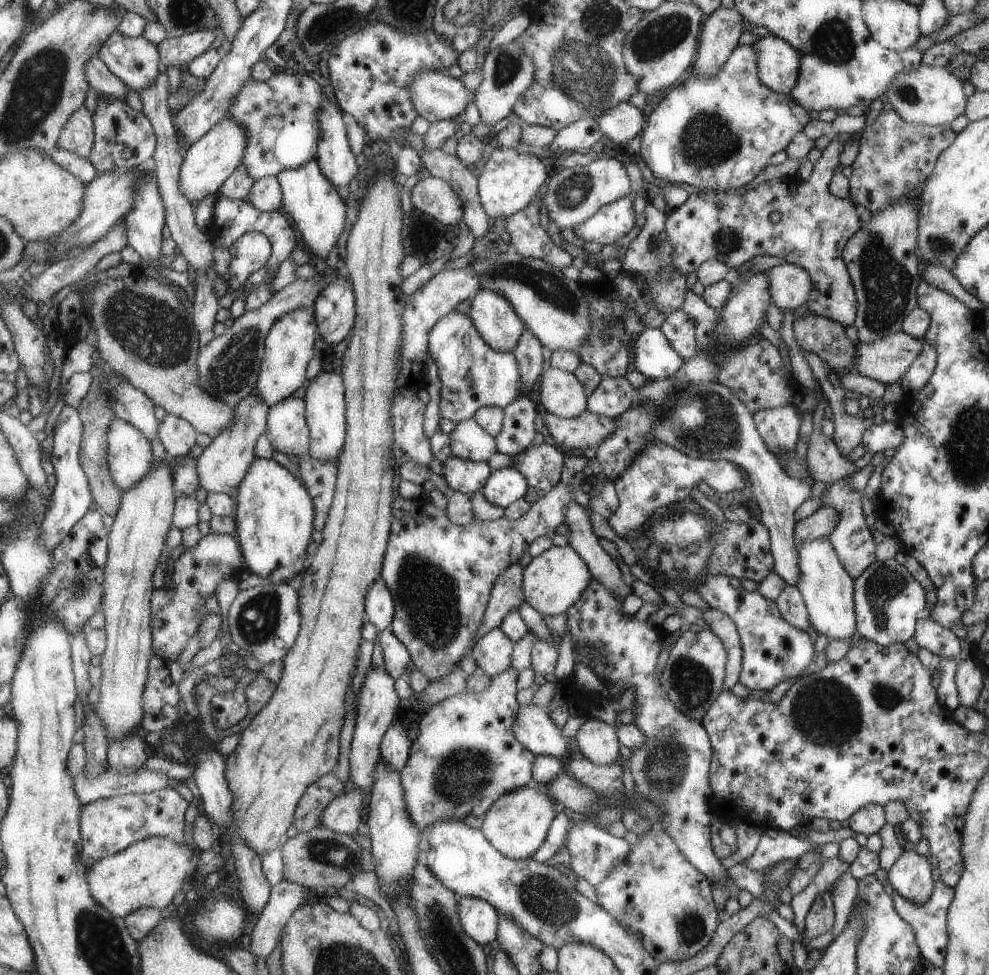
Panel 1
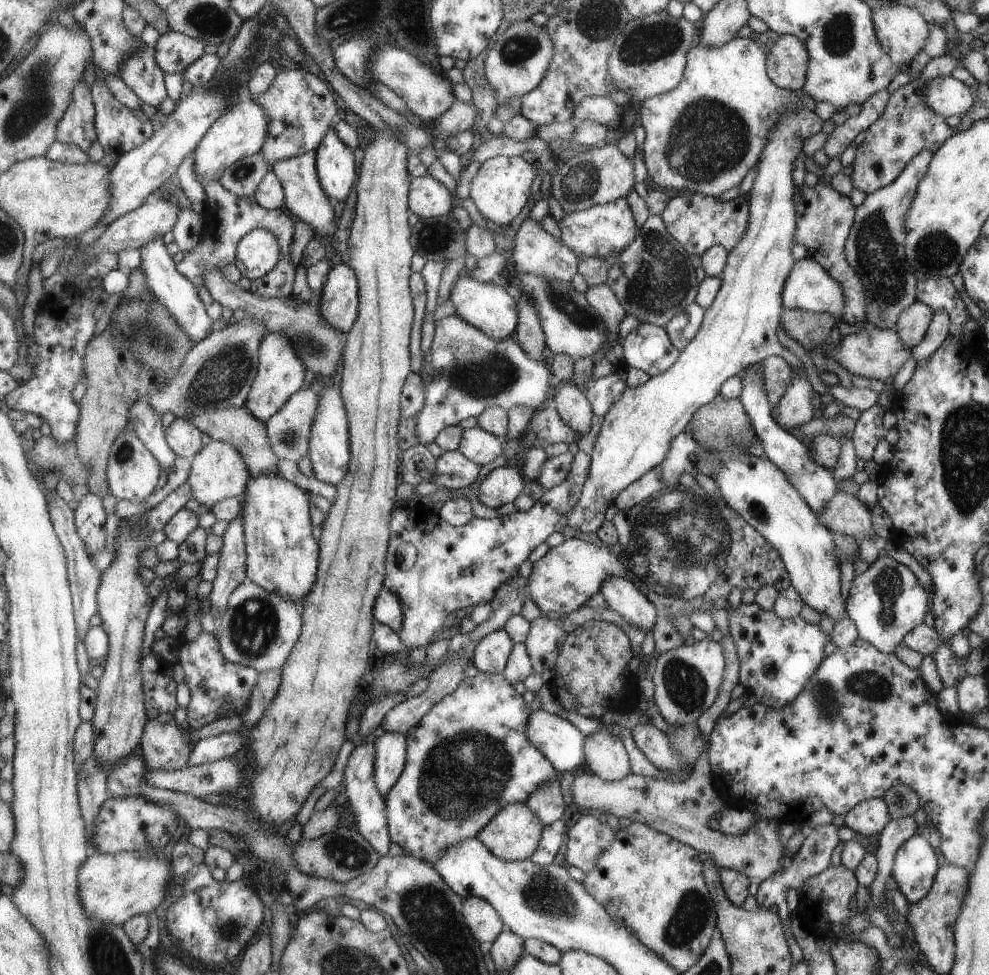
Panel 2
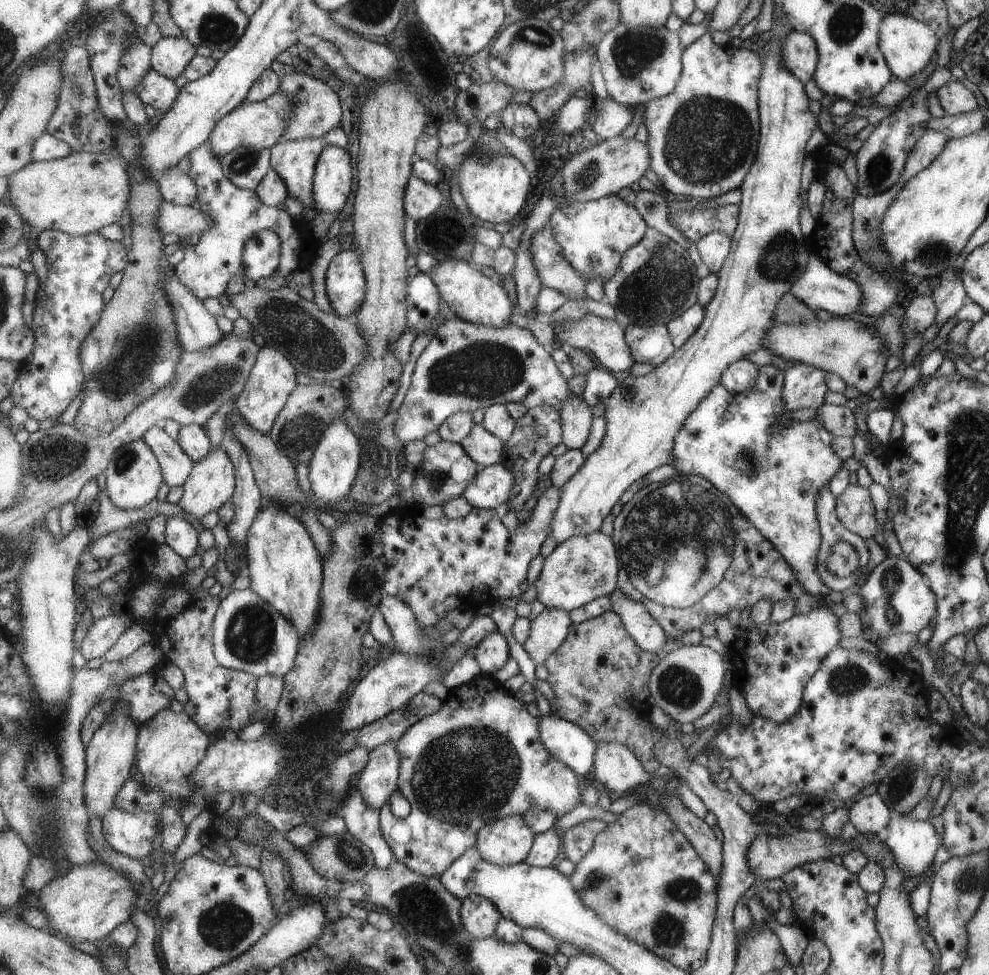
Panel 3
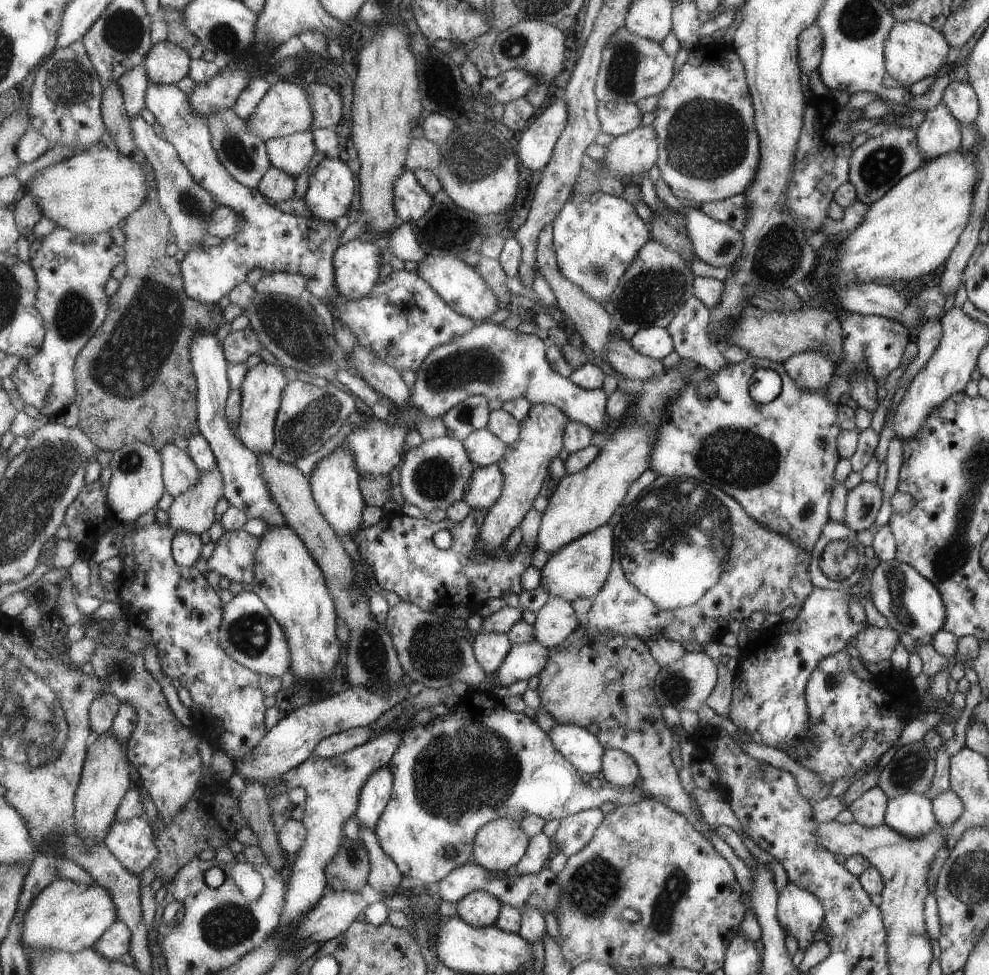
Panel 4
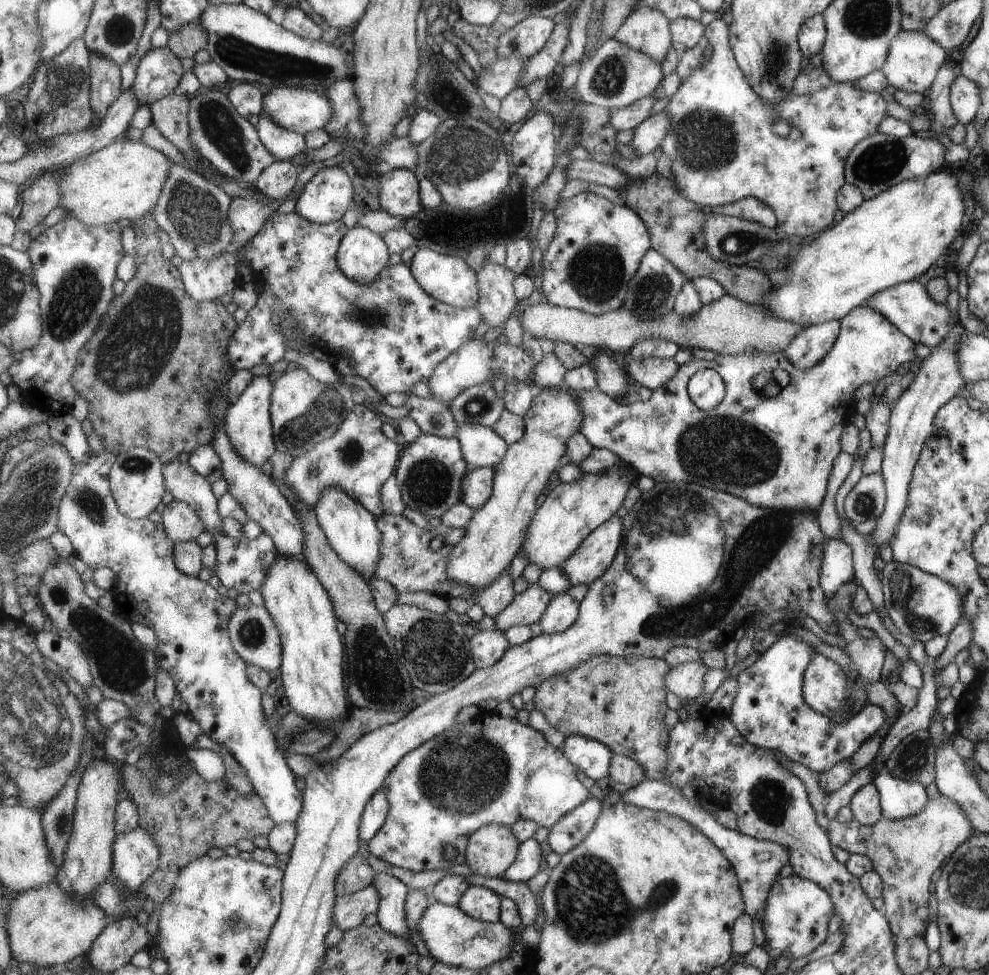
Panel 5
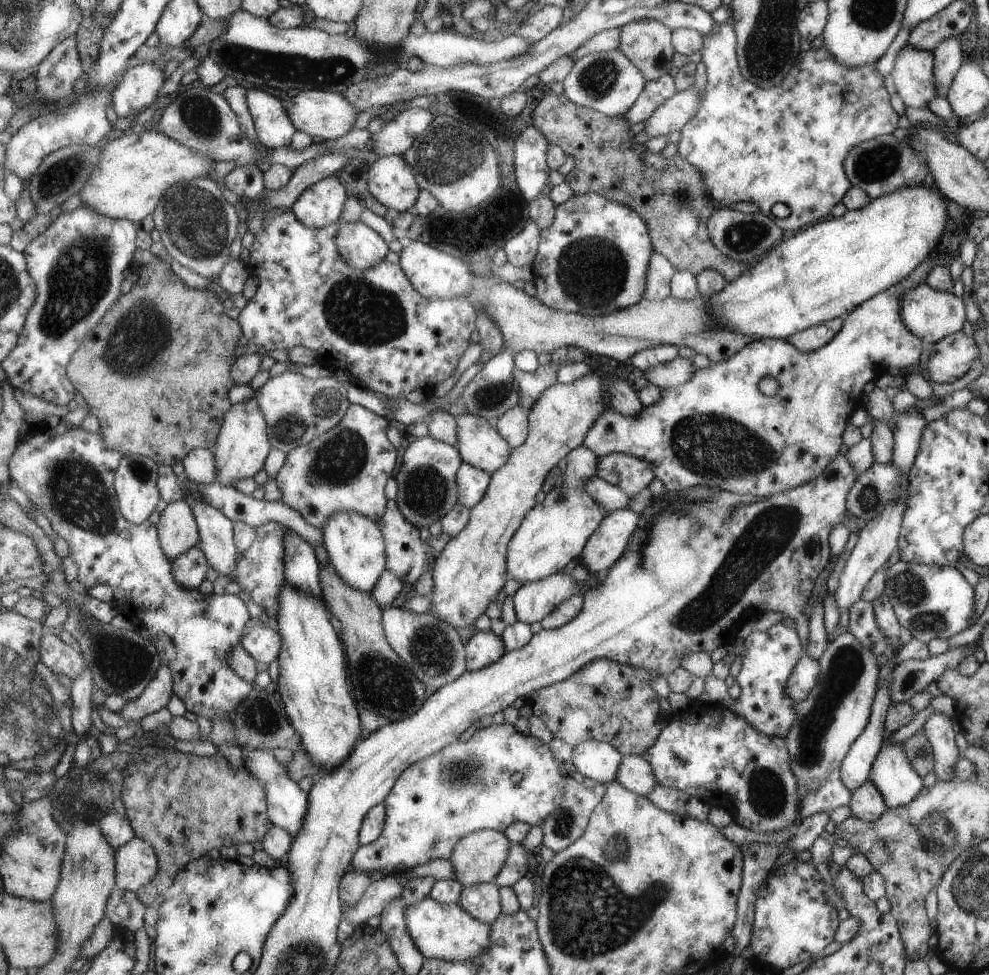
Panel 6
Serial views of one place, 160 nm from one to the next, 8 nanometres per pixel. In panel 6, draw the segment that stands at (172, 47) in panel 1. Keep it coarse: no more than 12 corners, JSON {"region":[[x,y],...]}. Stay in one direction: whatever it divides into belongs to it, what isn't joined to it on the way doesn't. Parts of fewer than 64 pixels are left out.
{"region":[[163,65],[128,68],[113,90],[117,116],[136,116],[160,95]]}

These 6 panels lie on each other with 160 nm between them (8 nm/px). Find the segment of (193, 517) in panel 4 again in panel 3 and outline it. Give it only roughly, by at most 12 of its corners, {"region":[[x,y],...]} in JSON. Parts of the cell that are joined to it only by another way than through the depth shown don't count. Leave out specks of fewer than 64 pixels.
{"region":[[221,446],[194,463],[179,506],[200,520],[236,493]]}

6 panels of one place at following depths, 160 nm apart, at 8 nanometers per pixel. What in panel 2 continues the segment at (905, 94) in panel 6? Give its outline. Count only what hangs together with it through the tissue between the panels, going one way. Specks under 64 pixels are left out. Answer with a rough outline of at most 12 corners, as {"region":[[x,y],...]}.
{"region":[[881,4],[871,10],[882,54],[909,64],[928,38],[913,7]]}

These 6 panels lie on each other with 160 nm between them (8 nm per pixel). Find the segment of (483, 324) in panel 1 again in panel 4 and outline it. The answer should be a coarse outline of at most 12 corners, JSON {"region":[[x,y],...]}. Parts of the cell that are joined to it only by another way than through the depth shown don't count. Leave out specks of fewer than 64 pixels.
{"region":[[427,255],[417,272],[459,314],[501,307],[475,263]]}

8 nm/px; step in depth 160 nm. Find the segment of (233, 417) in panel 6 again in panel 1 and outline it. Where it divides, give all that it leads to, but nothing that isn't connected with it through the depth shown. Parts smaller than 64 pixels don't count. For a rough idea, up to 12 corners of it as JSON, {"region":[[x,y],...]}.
{"region":[[314,307],[278,318],[253,393],[301,394],[319,333]]}

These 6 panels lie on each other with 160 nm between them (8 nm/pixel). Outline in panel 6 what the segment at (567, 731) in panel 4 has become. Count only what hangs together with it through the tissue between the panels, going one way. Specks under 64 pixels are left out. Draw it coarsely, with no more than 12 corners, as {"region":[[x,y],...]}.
{"region":[[591,739],[573,748],[585,777],[609,785],[624,758],[616,746]]}

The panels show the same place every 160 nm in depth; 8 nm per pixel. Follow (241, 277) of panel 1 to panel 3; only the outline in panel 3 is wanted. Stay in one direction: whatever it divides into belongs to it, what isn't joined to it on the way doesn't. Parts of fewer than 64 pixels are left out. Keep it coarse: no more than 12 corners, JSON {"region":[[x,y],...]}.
{"region":[[265,229],[247,240],[244,276],[261,280],[279,268],[280,234]]}

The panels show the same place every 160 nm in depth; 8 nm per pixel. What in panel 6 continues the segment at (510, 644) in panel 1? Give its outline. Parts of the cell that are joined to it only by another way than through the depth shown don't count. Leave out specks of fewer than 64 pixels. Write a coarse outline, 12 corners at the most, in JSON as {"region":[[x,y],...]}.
{"region":[[477,630],[466,644],[471,671],[507,652],[502,635]]}

